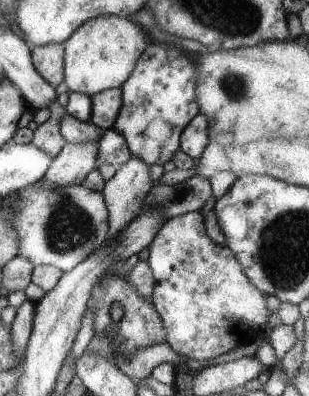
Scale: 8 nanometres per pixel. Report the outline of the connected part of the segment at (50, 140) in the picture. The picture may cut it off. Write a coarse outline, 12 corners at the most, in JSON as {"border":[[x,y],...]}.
{"border":[[57,99],[32,143],[55,158],[67,143],[60,131],[66,110]]}

